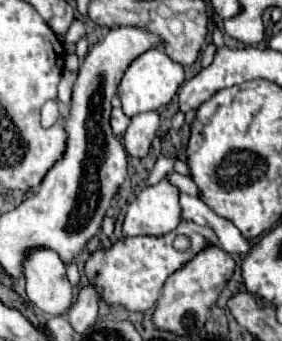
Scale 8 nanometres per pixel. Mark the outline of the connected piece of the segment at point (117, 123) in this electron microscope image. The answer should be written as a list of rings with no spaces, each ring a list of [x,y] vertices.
[[[113,109],[111,111],[111,129],[113,129],[113,135],[121,137],[125,133],[127,125],[129,125],[129,117],[125,117],[125,113],[121,109]]]

